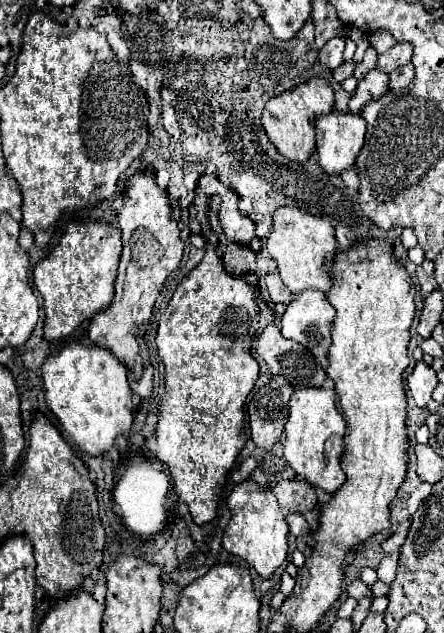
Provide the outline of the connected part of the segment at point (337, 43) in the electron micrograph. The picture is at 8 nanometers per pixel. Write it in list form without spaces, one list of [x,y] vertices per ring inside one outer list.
[[[336,36],[332,40],[328,40],[320,52],[318,52],[318,62],[324,64],[326,68],[334,70],[340,66],[340,62],[344,62],[342,58],[342,52],[344,52],[344,46],[346,46],[346,38],[344,36]]]

